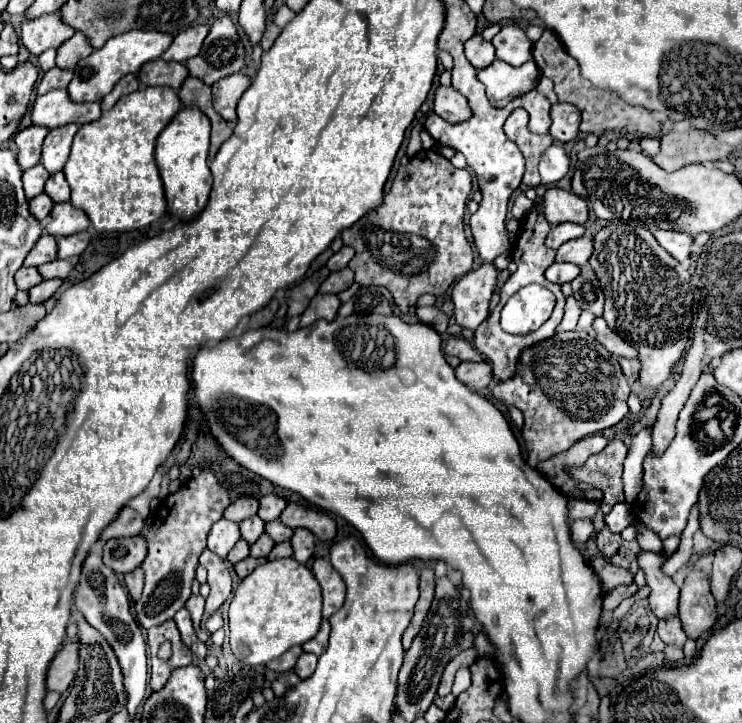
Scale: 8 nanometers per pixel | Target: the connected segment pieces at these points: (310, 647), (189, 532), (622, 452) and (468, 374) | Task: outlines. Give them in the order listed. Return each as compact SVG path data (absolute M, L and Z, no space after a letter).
M323 620L323 622L321 622L321 630L317 632L317 636L315 636L313 640L305 642L305 644L303 644L303 650L305 650L305 652L313 652L313 654L319 656L319 654L325 650L327 642L329 642L329 630L331 630L329 620Z
M203 470L197 478L191 478L187 482L183 482L183 486L175 492L175 494L169 494L163 502L161 502L161 508L159 512L155 514L155 520L153 520L153 526L147 530L147 558L143 560L141 568L145 572L145 590L143 590L143 598L135 604L135 612L137 612L137 618L141 622L141 626L145 630L153 628L153 626L159 626L163 624L165 620L173 618L177 610L185 608L185 602L189 600L191 596L191 582L195 580L195 570L197 570L197 564L199 564L199 556L201 552L207 548L205 542L207 542L207 534L211 530L211 526L223 518L223 512L225 508L231 504L229 500L229 492L225 486L219 484L217 476L211 472L211 470Z
M613 438L605 450L601 450L599 454L591 456L583 468L577 468L575 470L575 476L577 480L583 480L587 484L593 484L595 488L599 488L603 492L603 498L601 498L601 512L603 514L609 514L609 510L617 504L617 502L623 502L623 484L621 484L621 472L623 472L623 460L627 456L627 446L623 444L623 440L619 438Z
M461 362L455 368L457 378L467 384L471 390L483 390L491 382L491 364L489 362Z

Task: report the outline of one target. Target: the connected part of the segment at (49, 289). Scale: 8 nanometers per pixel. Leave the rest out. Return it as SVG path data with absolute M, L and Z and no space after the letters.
M43 280L41 284L33 286L29 290L29 302L31 304L41 304L47 298L51 298L55 294L55 290L61 286L61 280Z

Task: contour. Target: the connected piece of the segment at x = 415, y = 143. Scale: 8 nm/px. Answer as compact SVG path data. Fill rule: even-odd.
M417 124L417 126L411 130L411 140L409 140L409 146L407 146L407 156L415 156L415 154L421 150L421 130L423 130L421 124Z

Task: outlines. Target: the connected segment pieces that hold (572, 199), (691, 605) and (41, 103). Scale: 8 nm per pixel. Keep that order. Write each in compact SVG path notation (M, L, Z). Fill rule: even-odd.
M549 188L543 196L543 214L551 226L563 222L585 224L587 220L587 202L567 190Z
M693 570L681 588L679 620L685 634L693 640L697 640L703 632L711 630L717 620L717 606L711 596L709 580L699 570Z
M55 90L43 96L37 96L31 110L31 122L35 126L43 126L49 130L65 126L65 124L83 126L87 122L97 120L100 116L101 106L97 102L71 104L71 100L67 100L65 90Z

